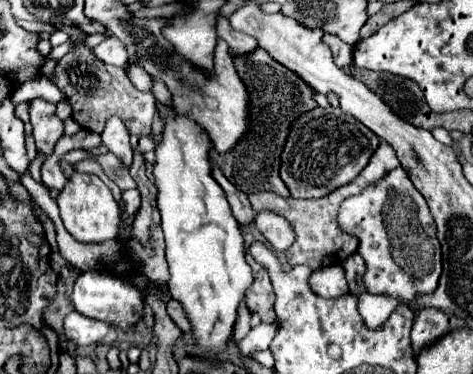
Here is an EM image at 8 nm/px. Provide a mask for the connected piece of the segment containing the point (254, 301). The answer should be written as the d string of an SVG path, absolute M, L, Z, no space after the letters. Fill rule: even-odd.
M246 253L246 261L252 267L252 275L254 275L254 283L250 287L250 291L246 291L246 303L248 309L258 313L260 319L264 323L276 323L276 313L274 313L274 291L272 291L272 283L268 277L268 271L258 265L252 255Z

